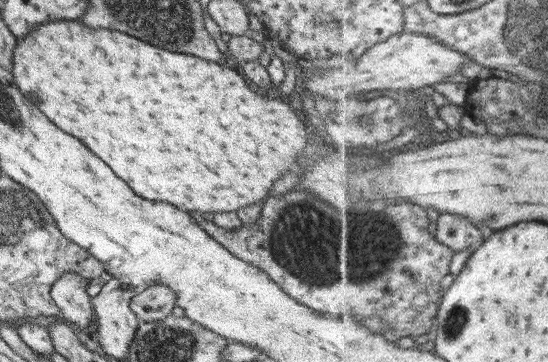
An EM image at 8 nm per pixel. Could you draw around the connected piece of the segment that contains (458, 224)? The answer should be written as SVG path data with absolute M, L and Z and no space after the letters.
M441 214L437 219L436 237L455 253L483 244L483 232L475 222L459 214Z

